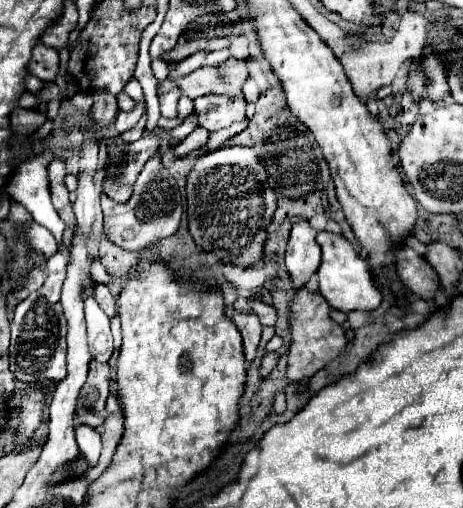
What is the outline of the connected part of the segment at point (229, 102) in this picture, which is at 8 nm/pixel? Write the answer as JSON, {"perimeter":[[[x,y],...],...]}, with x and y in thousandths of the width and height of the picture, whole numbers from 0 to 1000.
{"perimeter":[[[521,183],[510,193],[445,185],[419,197],[419,228],[428,244],[449,260],[467,260],[475,252],[497,248],[501,240],[518,240],[531,232],[531,197]]]}

